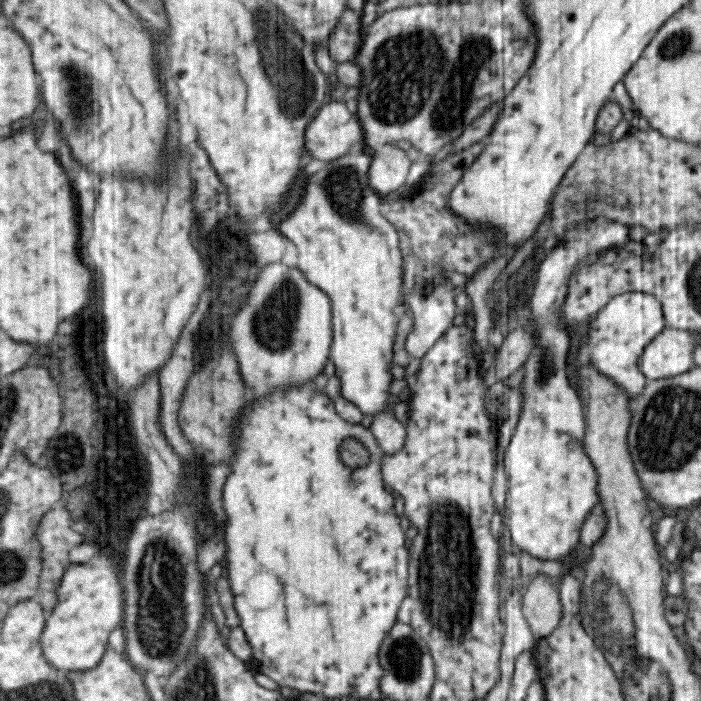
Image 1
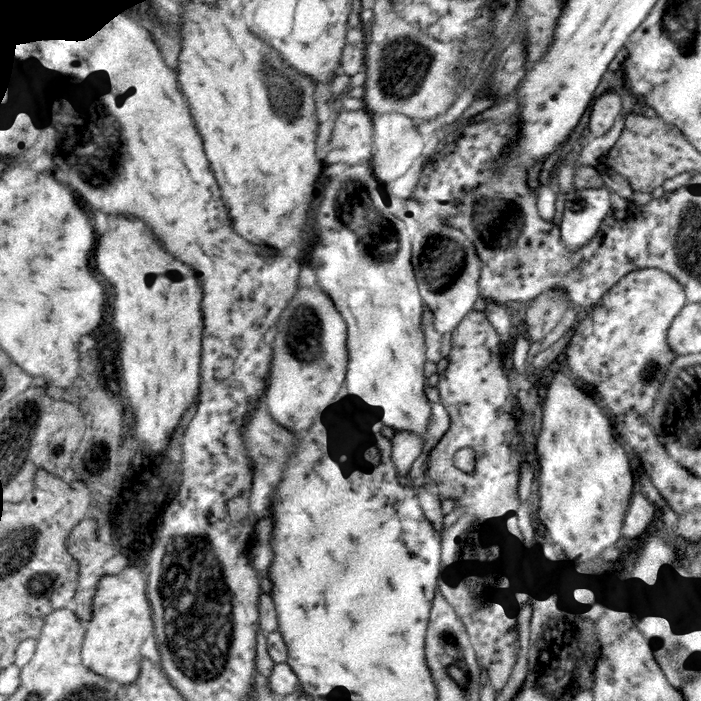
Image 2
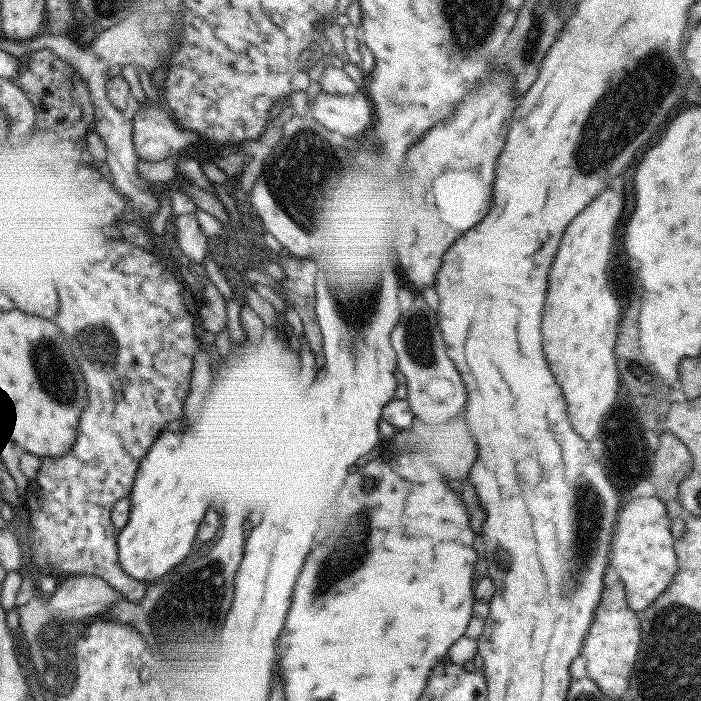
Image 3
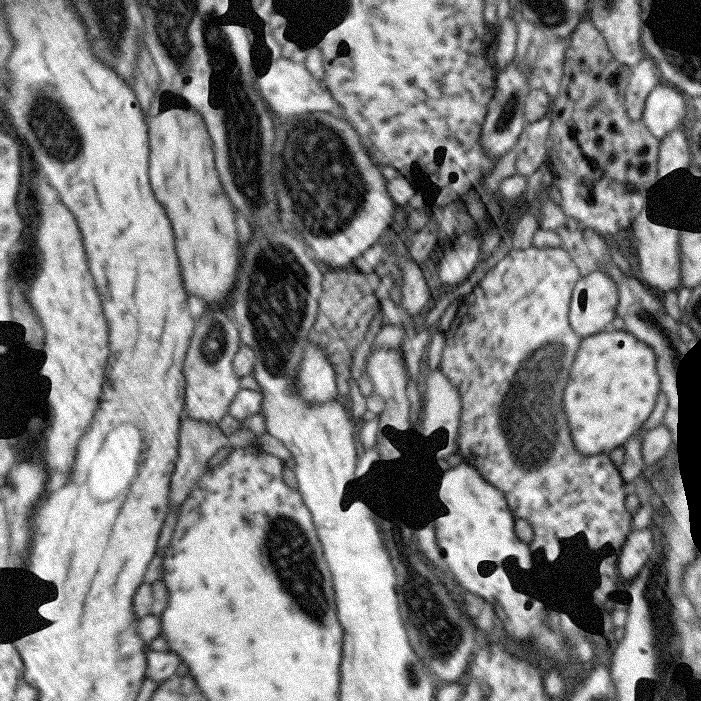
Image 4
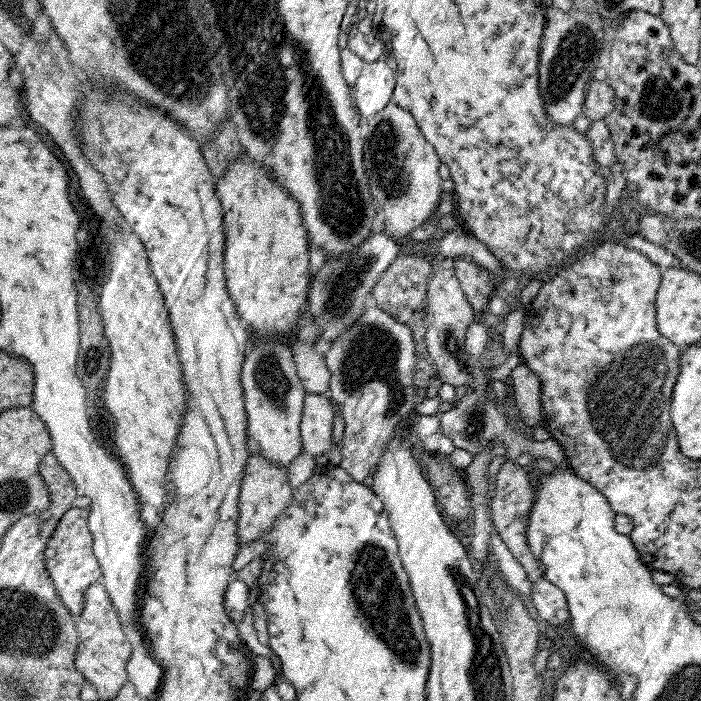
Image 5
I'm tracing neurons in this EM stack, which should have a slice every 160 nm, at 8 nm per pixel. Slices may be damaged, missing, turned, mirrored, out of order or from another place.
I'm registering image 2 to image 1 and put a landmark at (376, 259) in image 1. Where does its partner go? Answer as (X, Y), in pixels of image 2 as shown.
(383, 254)

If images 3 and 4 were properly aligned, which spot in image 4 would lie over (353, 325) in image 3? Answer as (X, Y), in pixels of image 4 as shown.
(278, 328)

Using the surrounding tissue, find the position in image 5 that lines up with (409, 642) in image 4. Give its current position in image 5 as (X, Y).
(484, 643)

